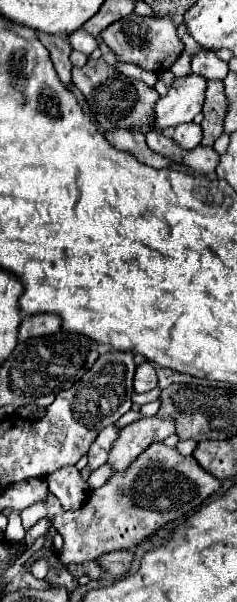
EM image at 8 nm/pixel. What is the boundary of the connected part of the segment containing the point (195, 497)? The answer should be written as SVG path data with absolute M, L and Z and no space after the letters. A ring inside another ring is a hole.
M152 443L126 471L114 471L106 485L90 491L88 501L78 511L66 511L56 495L48 493L44 501L38 501L22 511L22 525L28 531L44 517L52 521L64 539L64 547L58 553L58 569L62 569L68 563L96 559L108 551L134 549L158 527L200 507L206 497L218 489L220 481L204 471L192 455L182 457L176 449L166 447L164 443Z

